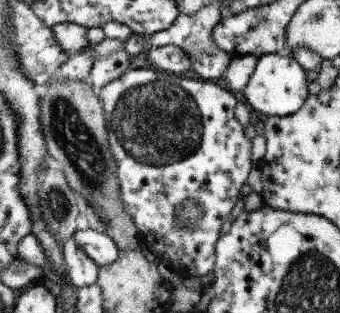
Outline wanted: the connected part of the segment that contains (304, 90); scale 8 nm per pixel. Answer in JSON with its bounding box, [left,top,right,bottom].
[243,54,311,118]

